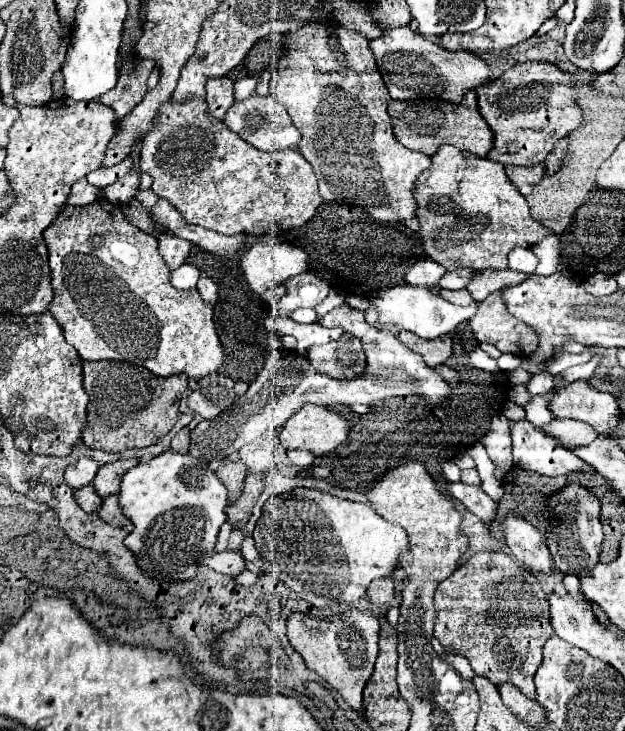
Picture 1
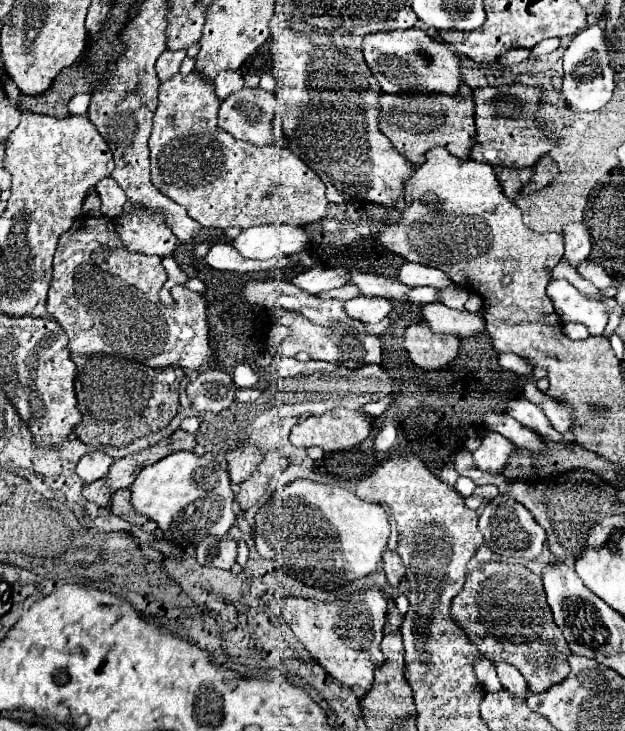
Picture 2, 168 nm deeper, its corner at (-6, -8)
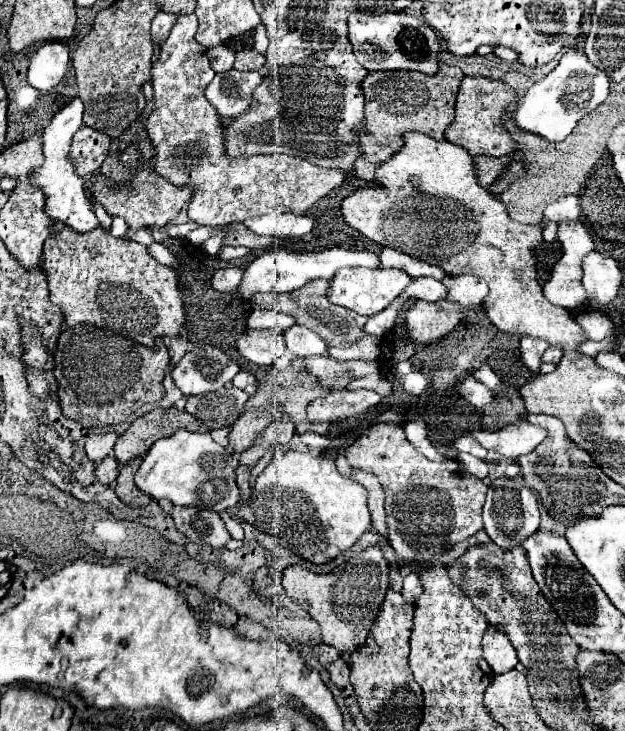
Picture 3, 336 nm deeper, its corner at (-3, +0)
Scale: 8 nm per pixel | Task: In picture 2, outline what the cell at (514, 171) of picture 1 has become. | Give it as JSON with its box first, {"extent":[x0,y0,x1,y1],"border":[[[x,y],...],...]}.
{"extent":[494,166,532,200],"border":[[[496,166],[494,168],[498,182],[502,184],[502,192],[506,198],[516,200],[520,188],[530,180],[532,176],[532,168],[504,168],[504,166]]]}

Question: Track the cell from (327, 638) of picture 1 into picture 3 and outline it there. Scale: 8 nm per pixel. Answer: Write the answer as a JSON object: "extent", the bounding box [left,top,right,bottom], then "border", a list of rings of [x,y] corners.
{"extent":[283,548,389,656],"border":[[[369,548],[363,554],[355,554],[345,566],[339,566],[331,574],[313,574],[303,566],[291,566],[285,570],[283,586],[287,596],[305,608],[319,624],[323,642],[333,646],[341,656],[353,654],[361,648],[373,628],[385,592],[389,588],[389,564],[379,548]]]}

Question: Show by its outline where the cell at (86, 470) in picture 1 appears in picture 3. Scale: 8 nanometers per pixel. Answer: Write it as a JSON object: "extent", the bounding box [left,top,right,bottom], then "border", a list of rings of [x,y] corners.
{"extent":[85,432,117,462],"border":[[[105,432],[105,434],[95,434],[85,442],[85,452],[87,458],[93,462],[101,462],[105,456],[109,456],[113,452],[117,434],[115,432]]]}

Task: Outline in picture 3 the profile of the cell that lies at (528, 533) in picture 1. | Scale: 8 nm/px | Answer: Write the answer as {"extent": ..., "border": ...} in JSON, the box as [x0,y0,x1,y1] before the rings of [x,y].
{"extent":[483,478,539,548],"border":[[[497,478],[489,484],[487,502],[483,506],[483,526],[489,538],[501,548],[515,548],[539,528],[539,502],[535,494],[519,478]]]}

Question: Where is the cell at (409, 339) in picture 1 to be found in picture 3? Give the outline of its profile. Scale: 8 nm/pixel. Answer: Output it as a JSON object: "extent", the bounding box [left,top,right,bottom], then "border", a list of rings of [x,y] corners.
{"extent":[405,300,457,344],"border":[[[417,300],[405,316],[409,338],[417,344],[431,344],[447,336],[455,330],[457,316],[449,316],[441,312],[439,304],[429,304],[425,300]]]}

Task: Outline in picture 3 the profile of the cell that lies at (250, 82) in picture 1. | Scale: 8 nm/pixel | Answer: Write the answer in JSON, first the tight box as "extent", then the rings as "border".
{"extent":[235,50,265,70],"border":[[[241,50],[237,52],[237,60],[235,60],[235,68],[237,70],[261,70],[265,66],[265,56],[257,54],[255,50]]]}

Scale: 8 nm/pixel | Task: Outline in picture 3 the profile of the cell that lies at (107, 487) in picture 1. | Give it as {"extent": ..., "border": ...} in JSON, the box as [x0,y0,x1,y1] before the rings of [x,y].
{"extent":[113,408,203,466],"border":[[[157,408],[143,418],[137,418],[131,428],[123,436],[119,436],[113,456],[121,466],[125,466],[129,460],[145,456],[147,450],[155,444],[155,440],[173,436],[177,430],[203,432],[197,428],[199,422],[191,414],[179,412],[177,408]]]}

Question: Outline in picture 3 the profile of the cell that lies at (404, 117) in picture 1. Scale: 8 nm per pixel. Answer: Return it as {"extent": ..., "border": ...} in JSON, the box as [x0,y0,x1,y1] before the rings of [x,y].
{"extent":[361,64,465,162],"border":[[[441,64],[437,76],[425,76],[421,72],[371,72],[367,80],[363,80],[363,94],[365,94],[365,126],[367,134],[363,132],[365,140],[361,140],[363,156],[369,162],[387,162],[395,152],[403,148],[403,134],[405,132],[421,132],[435,140],[445,140],[445,130],[455,120],[455,102],[461,80],[465,74],[457,66]]]}

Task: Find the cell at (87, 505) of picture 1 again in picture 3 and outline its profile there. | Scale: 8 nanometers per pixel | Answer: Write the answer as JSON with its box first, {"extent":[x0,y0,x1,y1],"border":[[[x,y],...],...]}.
{"extent":[95,456,119,486],"border":[[[113,456],[103,458],[95,468],[97,482],[101,482],[105,486],[111,486],[117,480],[117,476],[119,476],[119,464],[117,464],[117,460],[113,460]]]}

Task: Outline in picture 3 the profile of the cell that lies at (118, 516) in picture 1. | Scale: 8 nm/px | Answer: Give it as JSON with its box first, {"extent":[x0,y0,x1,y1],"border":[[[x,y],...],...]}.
{"extent":[115,458,151,506],"border":[[[141,458],[137,460],[131,460],[129,464],[121,466],[121,472],[115,480],[115,494],[121,502],[129,502],[129,504],[141,504],[141,506],[147,506],[151,502],[149,496],[145,496],[133,482],[135,478],[135,472],[139,470],[139,464],[141,464]]]}

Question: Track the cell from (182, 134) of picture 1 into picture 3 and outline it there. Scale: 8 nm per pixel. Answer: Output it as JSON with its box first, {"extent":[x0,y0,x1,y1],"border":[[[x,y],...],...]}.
{"extent":[147,14,343,226],"border":[[[197,14],[179,16],[169,38],[161,46],[159,58],[153,64],[153,112],[147,120],[149,140],[155,146],[155,172],[169,180],[173,186],[187,186],[191,190],[189,202],[189,218],[197,224],[223,226],[229,222],[239,222],[245,218],[253,218],[269,212],[293,212],[305,214],[319,198],[327,196],[333,188],[343,182],[343,174],[337,170],[315,166],[303,158],[285,156],[285,154],[255,154],[233,158],[225,148],[225,126],[217,110],[207,102],[205,90],[215,78],[213,68],[209,66],[209,58],[201,44],[195,40],[197,32]]]}

